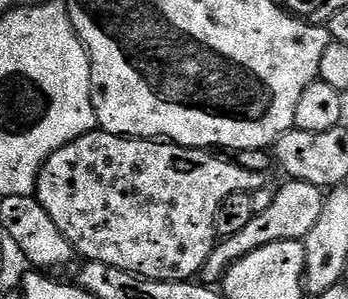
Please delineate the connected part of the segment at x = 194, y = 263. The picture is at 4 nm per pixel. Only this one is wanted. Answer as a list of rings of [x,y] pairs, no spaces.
[[[99,129],[87,131],[82,137],[62,145],[62,149],[58,149],[53,155],[49,155],[48,160],[40,166],[40,176],[36,179],[34,198],[42,205],[42,209],[46,209],[46,213],[50,213],[57,229],[72,242],[73,252],[79,258],[81,255],[81,260],[110,265],[114,269],[122,269],[131,275],[138,275],[141,279],[153,279],[163,283],[186,283],[195,280],[203,272],[206,261],[210,257],[214,240],[218,235],[216,218],[223,201],[231,194],[251,193],[269,186],[270,183],[264,171],[251,171],[244,167],[243,162],[231,163],[230,160],[219,159],[216,155],[219,154],[208,149],[183,147],[177,143],[169,143],[159,139],[129,139],[127,135],[115,135]]]

